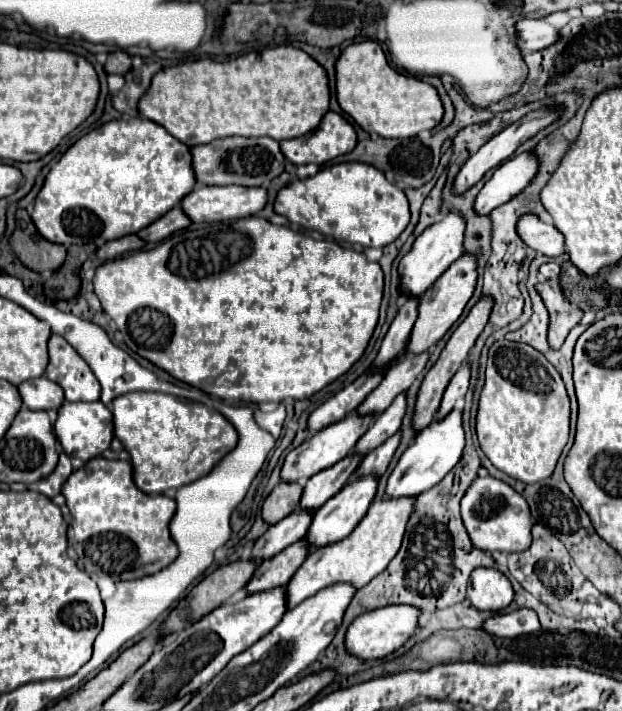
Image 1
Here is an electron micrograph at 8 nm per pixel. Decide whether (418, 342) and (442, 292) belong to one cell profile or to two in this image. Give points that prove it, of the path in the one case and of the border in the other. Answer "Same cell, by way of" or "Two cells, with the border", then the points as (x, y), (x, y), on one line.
Same cell, by way of (427, 317)

